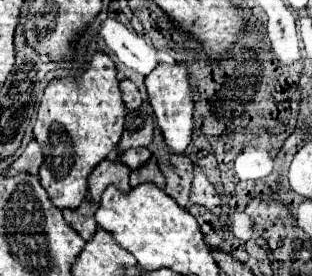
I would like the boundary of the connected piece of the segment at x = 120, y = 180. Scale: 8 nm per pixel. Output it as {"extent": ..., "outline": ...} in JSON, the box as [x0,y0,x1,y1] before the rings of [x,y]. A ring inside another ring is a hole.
{"extent":[88,159,130,201],"outline":[[[112,159],[100,161],[100,165],[96,165],[96,169],[92,169],[88,177],[90,197],[94,201],[100,201],[100,195],[108,185],[116,185],[118,189],[124,189],[124,193],[128,193],[130,191],[130,167],[124,165],[122,161],[112,161]]]}

